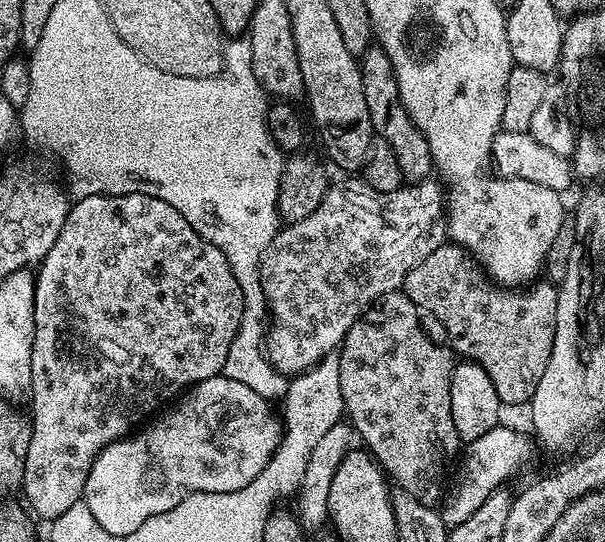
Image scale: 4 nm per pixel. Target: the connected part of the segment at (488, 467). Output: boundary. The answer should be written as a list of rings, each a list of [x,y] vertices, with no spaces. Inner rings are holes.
[[[499,426],[465,445],[464,455],[461,457],[462,465],[459,466],[458,477],[454,480],[454,497],[450,501],[447,499],[440,508],[442,520],[447,526],[468,522],[468,518],[472,518],[472,513],[484,503],[488,494],[511,483],[509,480],[534,456],[535,441],[527,436],[514,428]]]

